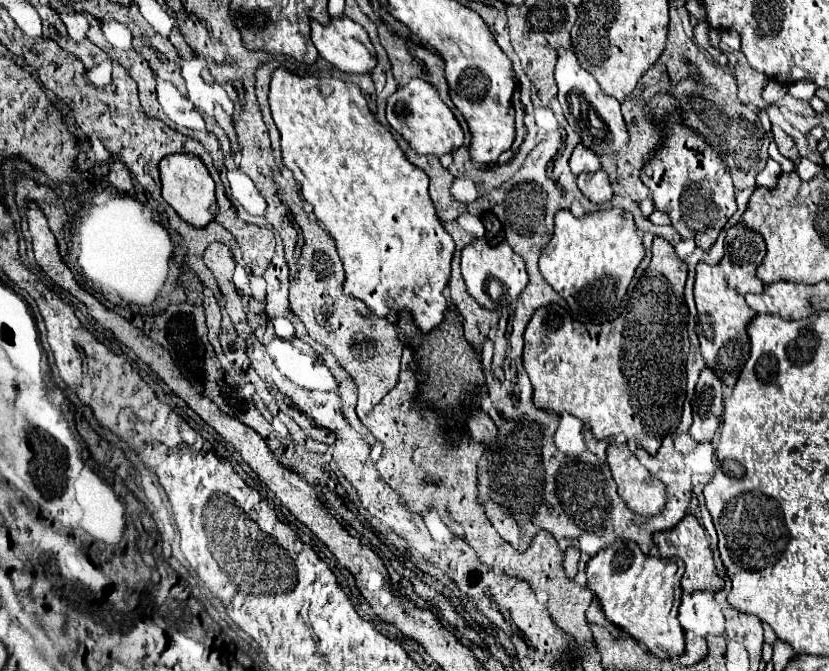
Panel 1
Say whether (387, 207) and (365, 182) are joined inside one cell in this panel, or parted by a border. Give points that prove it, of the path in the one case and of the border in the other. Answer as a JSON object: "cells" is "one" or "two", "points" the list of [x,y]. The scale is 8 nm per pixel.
{"cells":"one","points":[[378,192]]}

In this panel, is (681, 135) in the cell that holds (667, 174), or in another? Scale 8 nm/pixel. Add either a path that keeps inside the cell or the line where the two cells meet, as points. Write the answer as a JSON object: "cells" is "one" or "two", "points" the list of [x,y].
{"cells":"one","points":[[682,168],[678,152]]}

